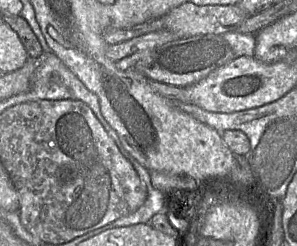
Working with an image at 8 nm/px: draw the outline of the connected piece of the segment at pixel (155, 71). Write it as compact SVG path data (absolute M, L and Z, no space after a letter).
M221 34L196 35L166 43L138 61L134 69L150 81L187 88L238 57Z

